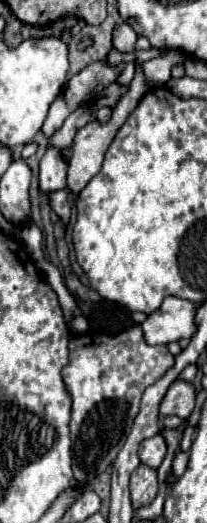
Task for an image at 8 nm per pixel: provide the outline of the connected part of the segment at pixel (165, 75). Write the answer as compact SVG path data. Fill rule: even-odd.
M170 51L170 53L164 55L164 57L143 62L142 69L145 75L146 87L150 89L150 87L154 87L154 85L168 83L168 79L171 78L172 65L182 63L182 61L184 61L184 55L182 55L182 53Z

